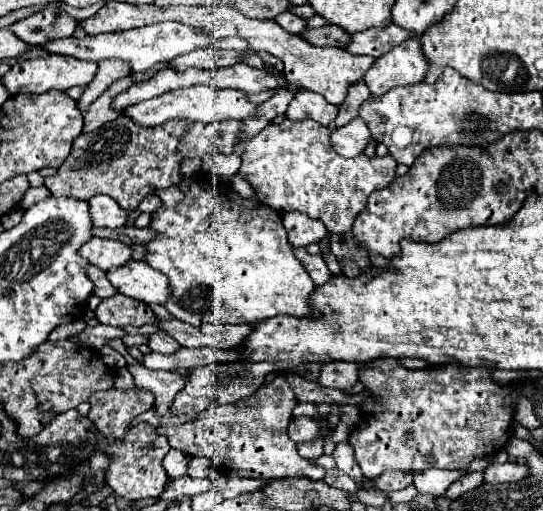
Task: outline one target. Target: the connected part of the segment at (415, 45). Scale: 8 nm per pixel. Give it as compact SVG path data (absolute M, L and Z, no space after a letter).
M418 38L404 40L396 50L380 56L366 72L364 82L372 94L384 94L394 86L418 84L428 72L428 60L424 58Z

